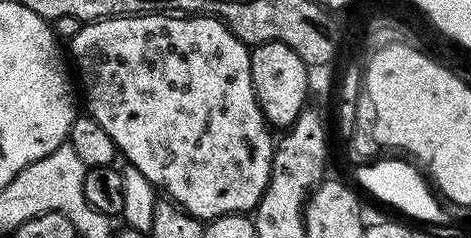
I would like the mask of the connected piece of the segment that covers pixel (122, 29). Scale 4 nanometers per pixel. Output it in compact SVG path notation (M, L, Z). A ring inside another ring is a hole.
M128 16L127 18L94 20L82 23L79 32L68 41L67 52L71 57L76 79L79 81L80 95L81 92L85 95L84 111L91 118L95 118L95 122L99 122L99 126L103 126L107 134L111 134L111 142L115 142L118 153L123 157L126 165L138 169L154 188L160 190L184 212L199 221L208 222L227 214L249 214L256 209L273 173L275 136L272 136L274 133L269 123L265 121L265 111L259 106L255 94L255 86L251 78L250 45L235 38L235 34L227 30L224 22L216 20L214 16Z

